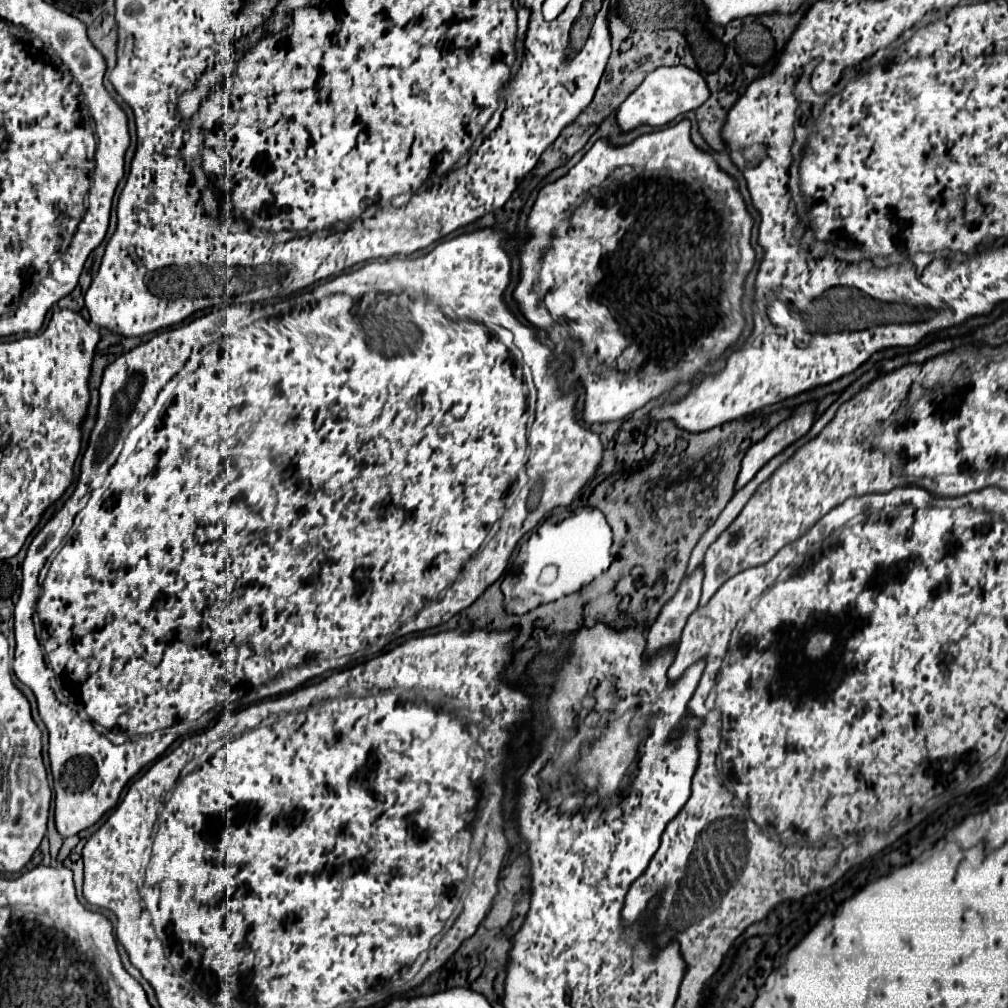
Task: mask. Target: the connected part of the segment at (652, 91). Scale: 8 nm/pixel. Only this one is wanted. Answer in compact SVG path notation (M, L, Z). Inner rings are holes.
M663 66L649 72L643 84L637 90L633 90L627 96L627 100L617 108L615 124L619 126L619 132L623 134L639 128L641 124L661 128L673 122L679 114L685 114L701 106L705 98L709 98L709 90L705 90L705 80L701 78L701 72L689 70L687 66Z

